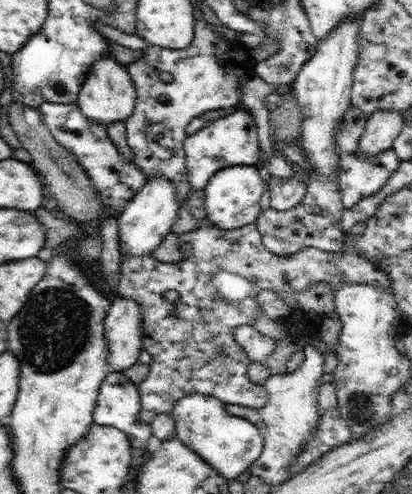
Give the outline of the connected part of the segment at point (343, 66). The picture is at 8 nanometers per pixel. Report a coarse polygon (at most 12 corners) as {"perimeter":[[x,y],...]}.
{"perimeter":[[362,16],[322,42],[291,85],[314,173],[291,210],[257,217],[279,256],[341,252],[335,131],[351,105]]}

